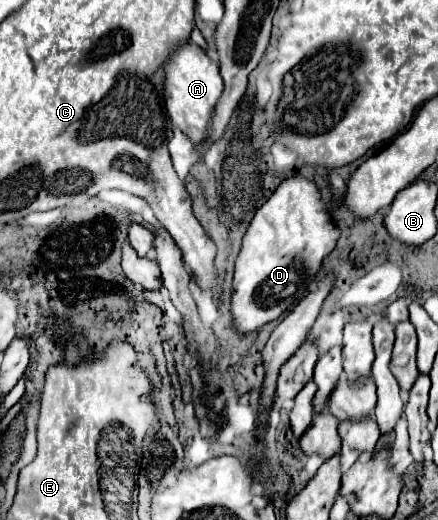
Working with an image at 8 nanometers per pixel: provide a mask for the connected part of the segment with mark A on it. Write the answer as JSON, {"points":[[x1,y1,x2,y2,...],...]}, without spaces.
{"points":[[186,44,174,52,166,64,164,102,172,122,190,138,194,146,202,146,210,138,210,124,214,108,224,92,224,80,218,66,206,56,206,52,194,44]]}

